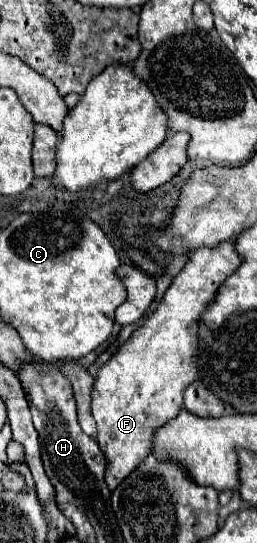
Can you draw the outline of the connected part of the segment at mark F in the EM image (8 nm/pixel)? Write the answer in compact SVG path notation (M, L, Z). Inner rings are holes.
M225 241L217 247L197 247L189 253L187 265L171 281L157 309L149 319L133 331L133 335L119 347L119 351L99 369L93 387L93 417L97 421L97 441L107 459L105 481L109 489L115 489L151 451L153 433L157 427L165 425L183 407L183 389L197 379L197 329L201 315L207 305L215 299L221 283L241 265L241 255L235 253L235 241Z

